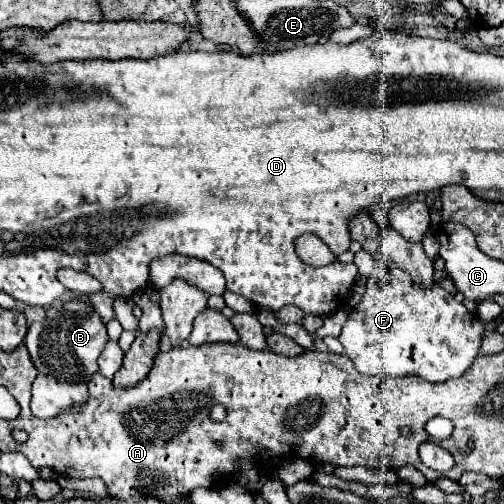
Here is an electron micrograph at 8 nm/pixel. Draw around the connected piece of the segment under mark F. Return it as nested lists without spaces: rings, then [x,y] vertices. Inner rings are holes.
[[[391,260],[381,262],[369,284],[363,286],[363,294],[357,300],[357,308],[349,314],[345,322],[339,342],[345,348],[345,356],[351,358],[355,368],[367,376],[419,376],[427,382],[445,382],[449,378],[457,378],[465,374],[465,370],[473,364],[479,354],[481,334],[485,332],[481,318],[475,312],[469,312],[461,302],[457,302],[447,290],[441,286],[429,290],[413,288],[413,280]]]

